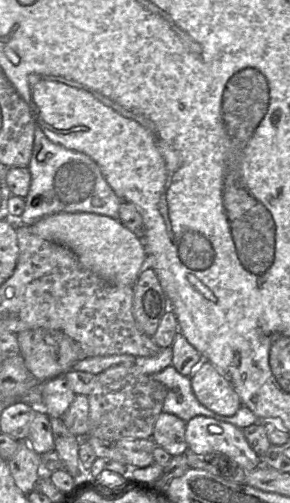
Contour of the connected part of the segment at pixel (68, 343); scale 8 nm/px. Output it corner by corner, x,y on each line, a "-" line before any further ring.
37,328
16,334
20,346
20,354
30,373
39,381
46,382
65,374
72,366
87,358
81,345
67,334
59,330

